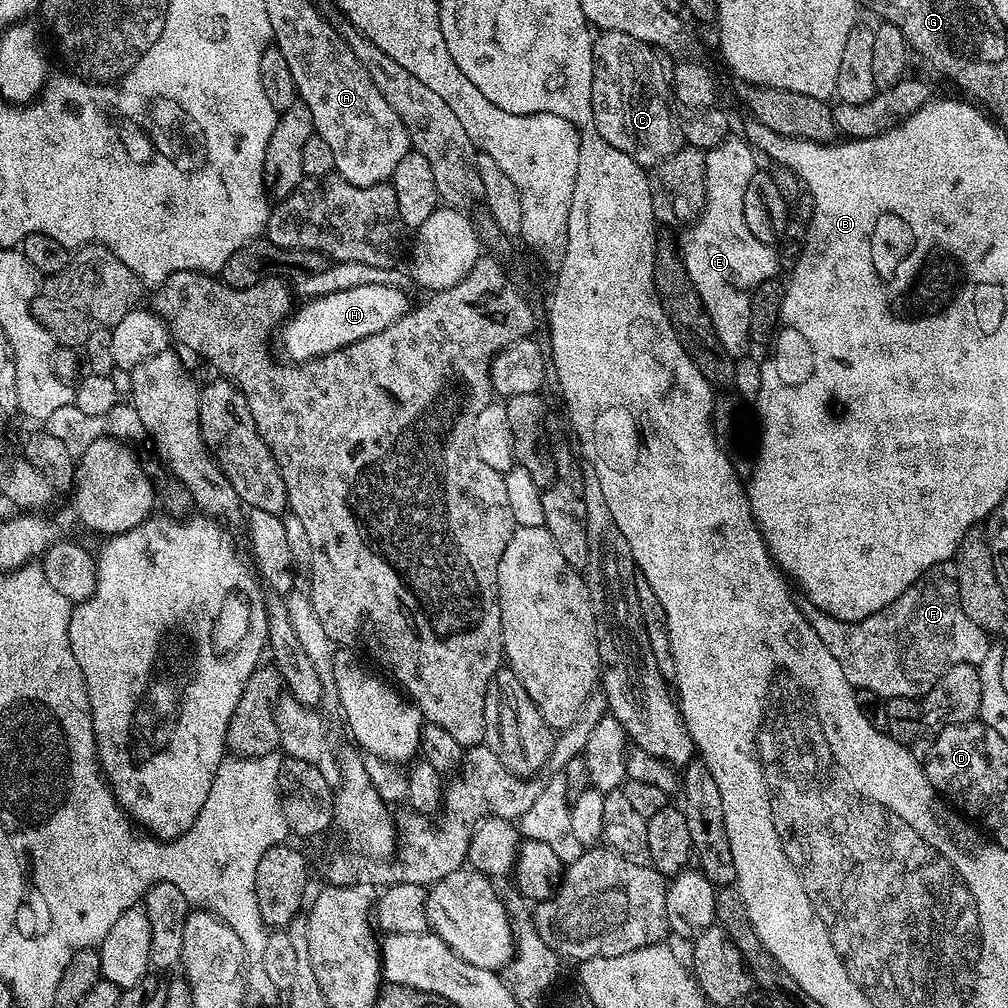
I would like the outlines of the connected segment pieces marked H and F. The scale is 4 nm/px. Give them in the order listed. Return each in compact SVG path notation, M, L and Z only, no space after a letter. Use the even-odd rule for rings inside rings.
M386 285L354 286L350 290L338 290L334 294L317 296L295 309L288 317L279 333L284 343L284 352L289 361L303 362L317 360L319 356L342 350L370 334L394 326L410 310L409 293L403 288L392 288Z
M952 560L922 573L890 606L861 620L839 620L808 604L810 626L826 650L838 658L842 674L855 689L872 691L885 701L912 702L935 688L938 678L959 664L983 665L989 659L989 633L982 631L962 610L958 570ZM864 636L876 636L864 640Z

